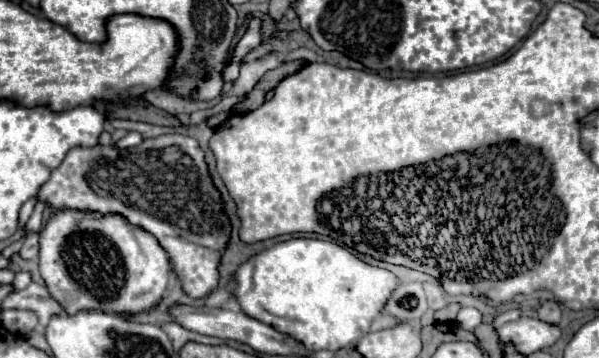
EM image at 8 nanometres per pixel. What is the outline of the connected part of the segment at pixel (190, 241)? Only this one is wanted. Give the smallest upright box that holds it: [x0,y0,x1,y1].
[39,135,229,297]

